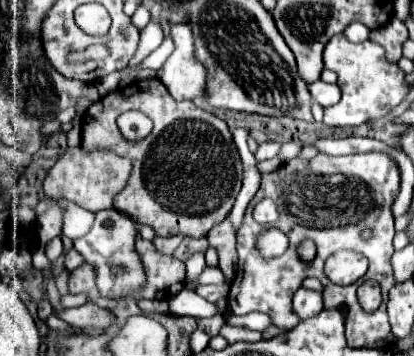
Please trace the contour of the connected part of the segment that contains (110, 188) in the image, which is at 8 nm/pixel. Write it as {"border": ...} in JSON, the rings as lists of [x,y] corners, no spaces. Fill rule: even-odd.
{"border":[[[69,146],[55,166],[47,172],[43,182],[43,192],[49,198],[67,198],[89,212],[99,212],[111,208],[115,194],[127,186],[131,174],[131,160],[117,156],[113,150],[93,150],[87,152],[81,146]]]}

